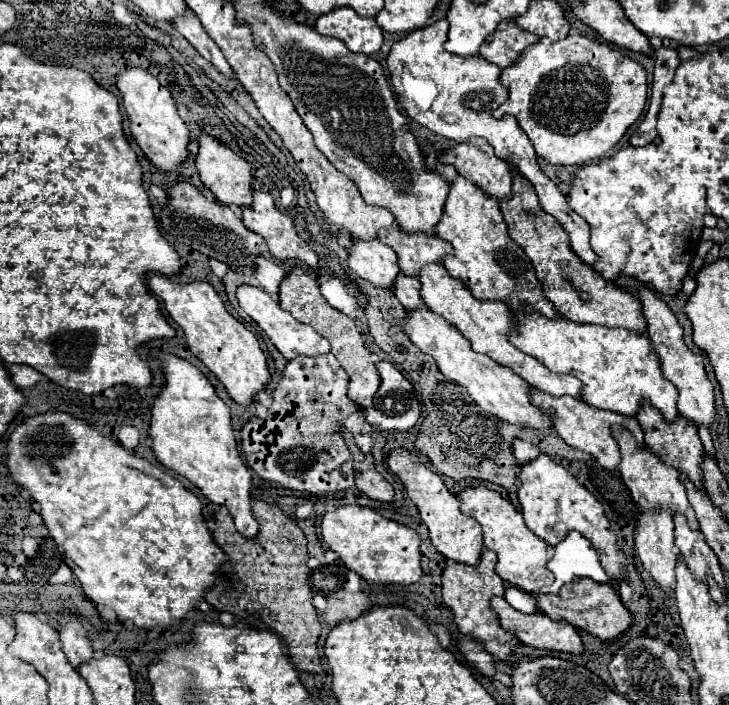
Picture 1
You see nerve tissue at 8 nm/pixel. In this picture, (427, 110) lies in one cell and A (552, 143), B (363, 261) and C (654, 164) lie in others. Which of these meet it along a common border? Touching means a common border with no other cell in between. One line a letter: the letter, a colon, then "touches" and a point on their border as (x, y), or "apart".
A: touches (514, 117)
B: apart
C: touches (589, 229)

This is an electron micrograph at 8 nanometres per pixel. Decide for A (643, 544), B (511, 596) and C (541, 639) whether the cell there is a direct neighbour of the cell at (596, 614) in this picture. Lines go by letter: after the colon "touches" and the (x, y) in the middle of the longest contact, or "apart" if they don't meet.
A: apart
B: touches (535, 603)
C: touches (559, 618)

